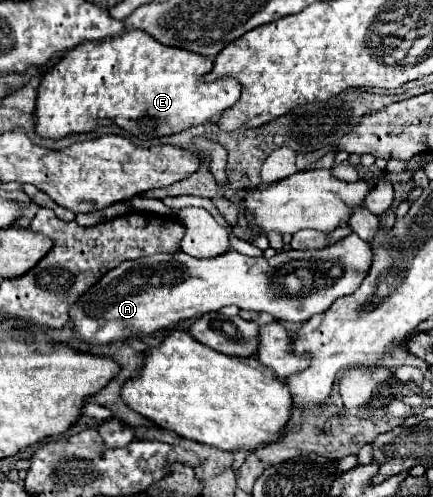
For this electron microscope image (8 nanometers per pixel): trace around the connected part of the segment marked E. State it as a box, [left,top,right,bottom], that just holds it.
[35,31,241,139]

